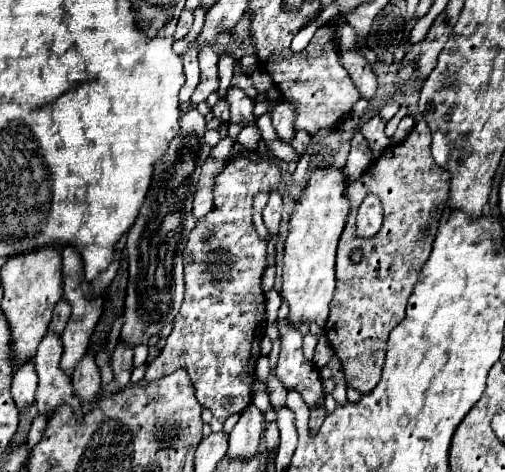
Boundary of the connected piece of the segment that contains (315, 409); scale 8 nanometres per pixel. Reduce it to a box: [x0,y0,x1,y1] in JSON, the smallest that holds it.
[276,322,324,434]

